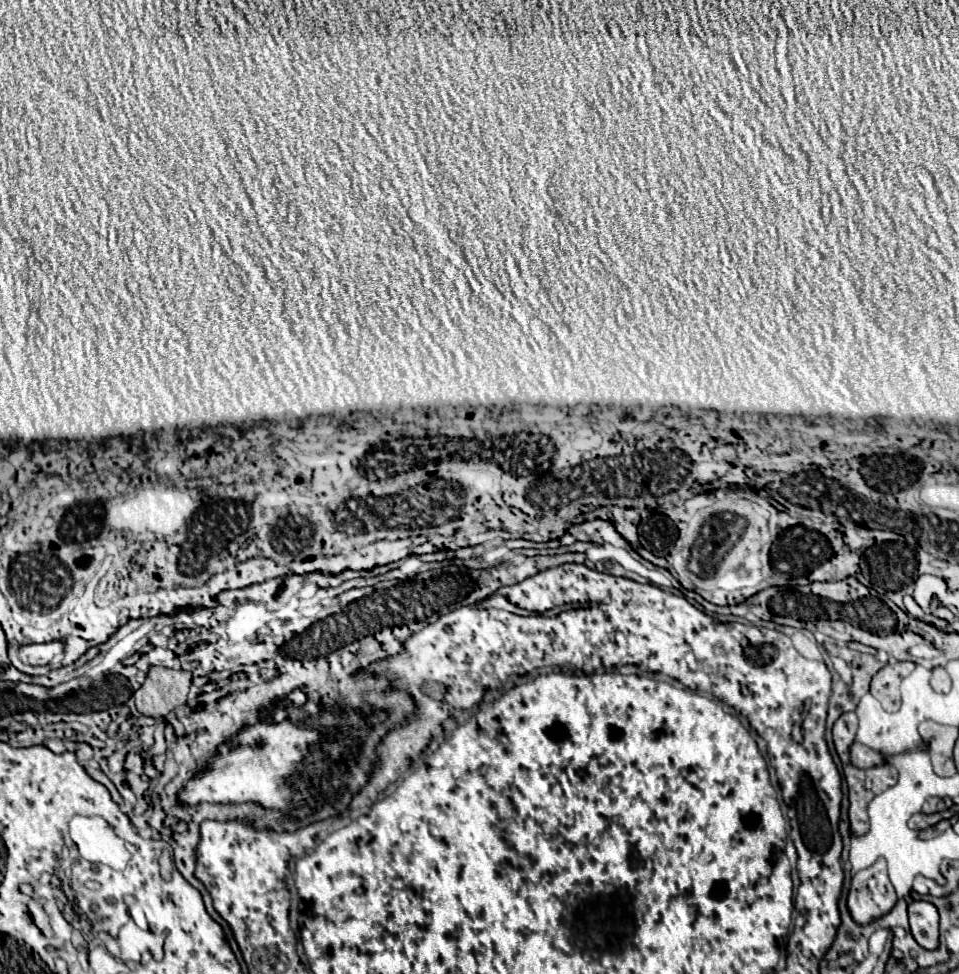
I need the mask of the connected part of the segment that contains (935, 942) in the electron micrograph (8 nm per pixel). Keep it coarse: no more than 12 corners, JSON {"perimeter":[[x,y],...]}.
{"perimeter":[[911,900],[911,934],[923,948],[939,946],[939,912]]}

